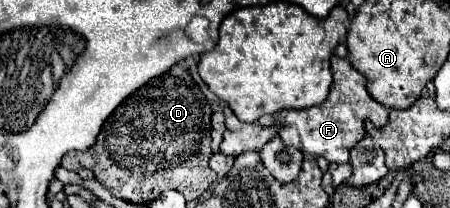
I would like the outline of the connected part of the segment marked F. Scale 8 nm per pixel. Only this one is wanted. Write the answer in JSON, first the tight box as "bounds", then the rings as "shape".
{"bounds":[279,55,389,163],"shape":[[[333,55],[331,73],[331,91],[321,105],[313,105],[301,111],[287,109],[279,113],[279,137],[283,143],[293,145],[295,149],[313,157],[325,157],[333,163],[347,163],[351,147],[365,137],[365,119],[373,121],[375,127],[383,127],[387,123],[389,109],[385,109],[367,93],[367,79],[359,71],[355,71],[347,59]]]}

